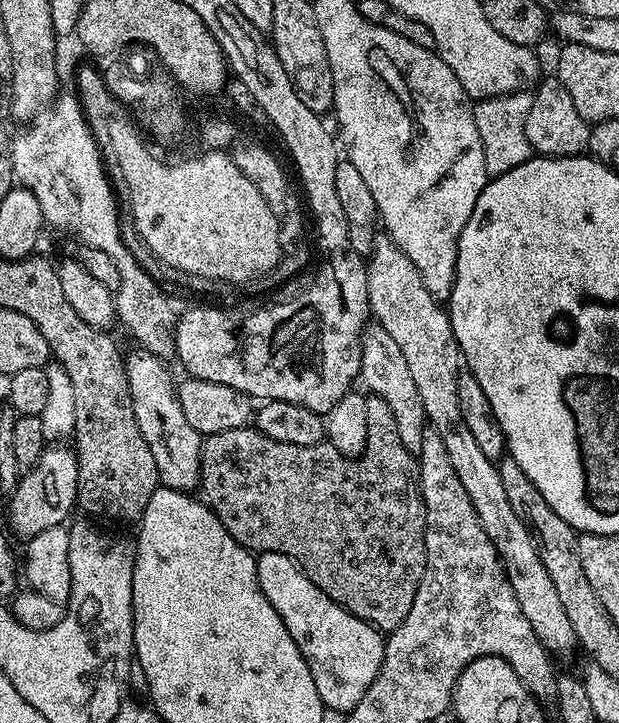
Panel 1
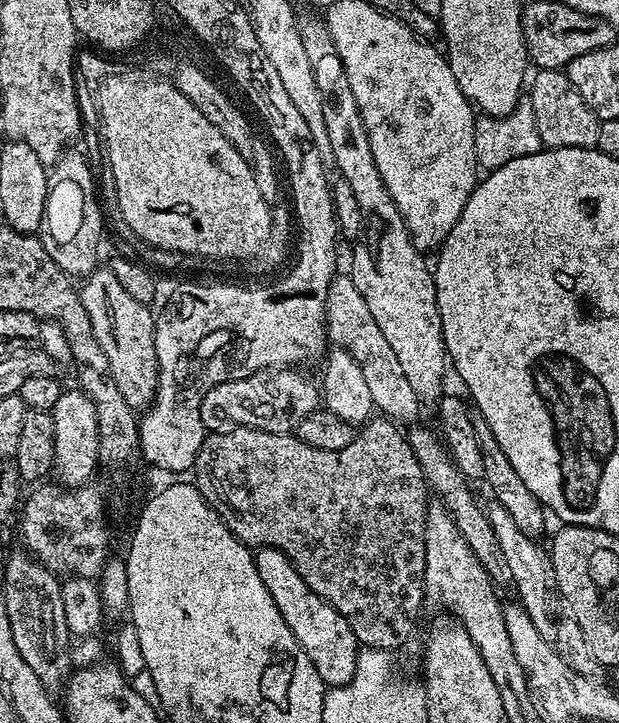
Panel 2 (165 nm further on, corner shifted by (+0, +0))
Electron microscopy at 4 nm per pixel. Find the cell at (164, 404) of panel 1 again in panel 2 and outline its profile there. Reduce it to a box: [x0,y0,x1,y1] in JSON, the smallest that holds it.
[78,266,158,410]

